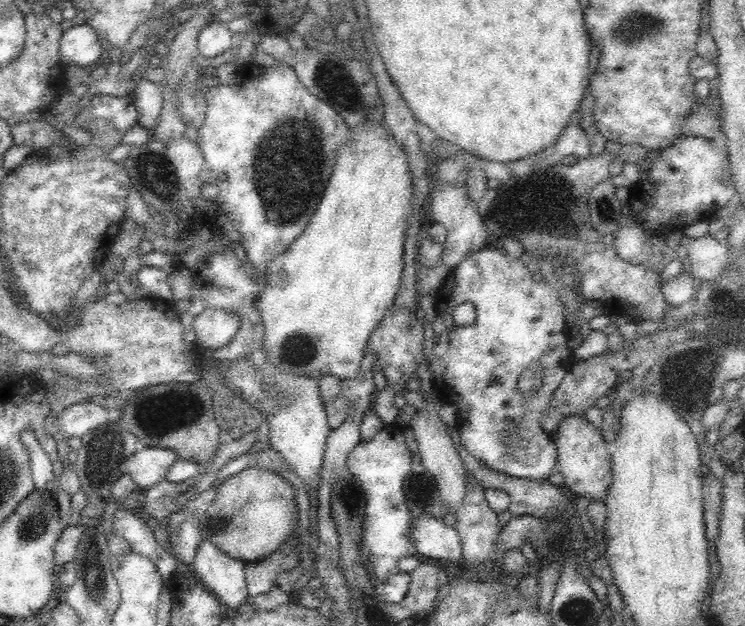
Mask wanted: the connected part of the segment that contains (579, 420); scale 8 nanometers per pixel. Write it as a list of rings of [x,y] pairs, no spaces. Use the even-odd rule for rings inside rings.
[[[582,416],[564,420],[554,436],[553,443],[557,448],[555,470],[562,473],[563,483],[574,494],[590,499],[604,499],[605,492],[612,482],[612,468],[611,455],[605,448],[606,441],[601,432],[590,425],[585,416]]]

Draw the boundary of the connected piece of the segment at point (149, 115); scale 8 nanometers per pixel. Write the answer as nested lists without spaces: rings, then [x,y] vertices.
[[[142,79],[137,83],[133,92],[139,114],[137,124],[151,131],[160,116],[163,103],[162,87],[160,84]]]

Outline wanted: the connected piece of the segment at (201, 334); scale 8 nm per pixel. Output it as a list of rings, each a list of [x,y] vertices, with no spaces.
[[[205,307],[202,313],[194,316],[195,345],[197,345],[198,349],[208,351],[222,348],[222,346],[226,346],[226,344],[233,340],[240,324],[240,318],[236,318],[231,312],[223,308]]]

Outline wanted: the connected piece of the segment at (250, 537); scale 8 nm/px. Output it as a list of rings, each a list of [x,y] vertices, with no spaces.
[[[247,469],[222,482],[199,523],[201,533],[206,542],[214,544],[232,559],[262,561],[298,530],[294,499],[292,484],[280,474],[266,469]]]

